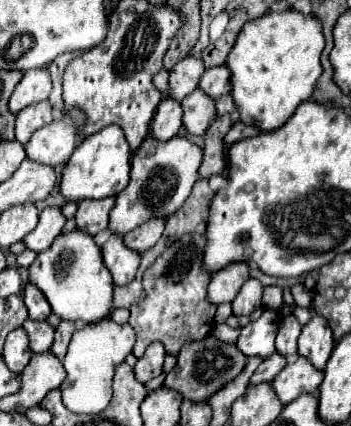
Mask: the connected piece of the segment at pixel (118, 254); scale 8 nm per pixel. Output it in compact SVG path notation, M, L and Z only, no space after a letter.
M113 234L103 244L101 252L103 252L103 262L109 268L115 284L123 286L123 284L129 284L135 278L137 268L141 264L141 254L133 252L131 248L125 248L119 234Z

